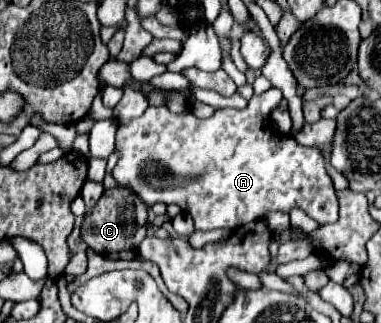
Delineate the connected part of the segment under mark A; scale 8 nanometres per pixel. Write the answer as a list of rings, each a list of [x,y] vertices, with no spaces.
[[[270,89],[260,97],[254,95],[246,109],[218,109],[210,119],[196,119],[192,113],[174,115],[166,111],[166,107],[150,105],[142,117],[134,119],[130,125],[118,127],[116,149],[122,153],[122,157],[112,169],[112,175],[120,187],[130,189],[148,205],[158,201],[166,205],[180,205],[182,211],[192,215],[198,231],[232,231],[250,221],[258,221],[272,211],[290,213],[294,207],[306,211],[306,215],[320,225],[334,223],[338,221],[338,197],[320,149],[300,145],[290,135],[284,135],[272,127],[270,113],[280,105],[280,101],[282,91]]]

